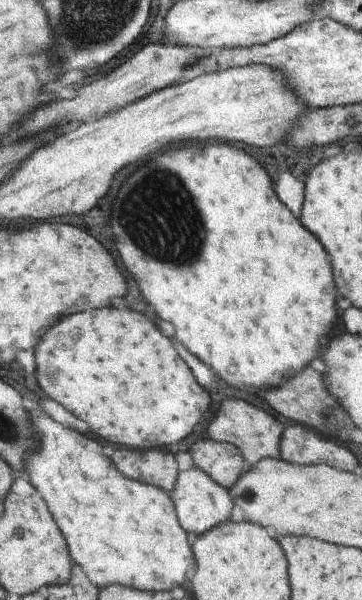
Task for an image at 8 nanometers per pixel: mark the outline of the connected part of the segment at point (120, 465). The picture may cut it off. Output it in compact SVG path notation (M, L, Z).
M116 449L112 456L114 466L124 477L172 491L178 479L178 464L174 454L165 449Z

